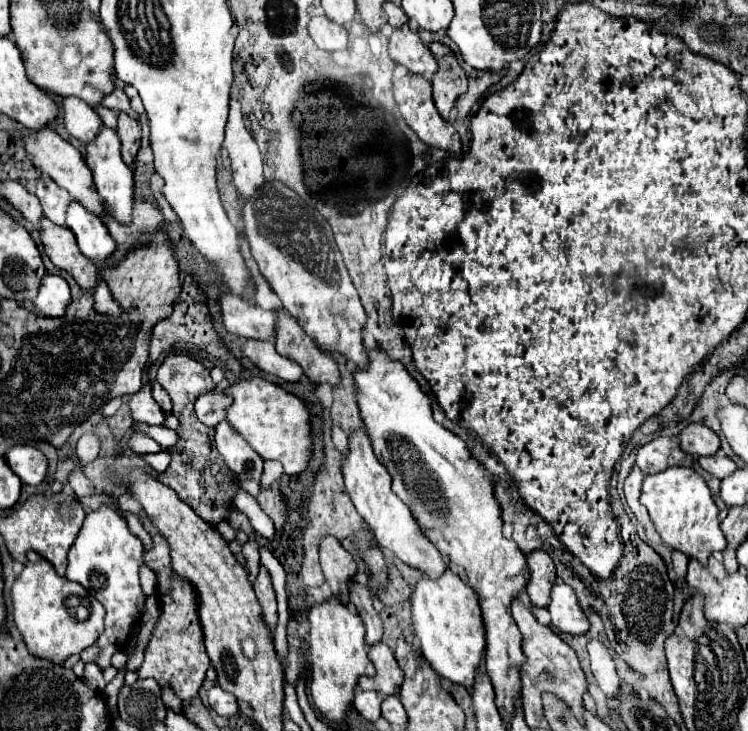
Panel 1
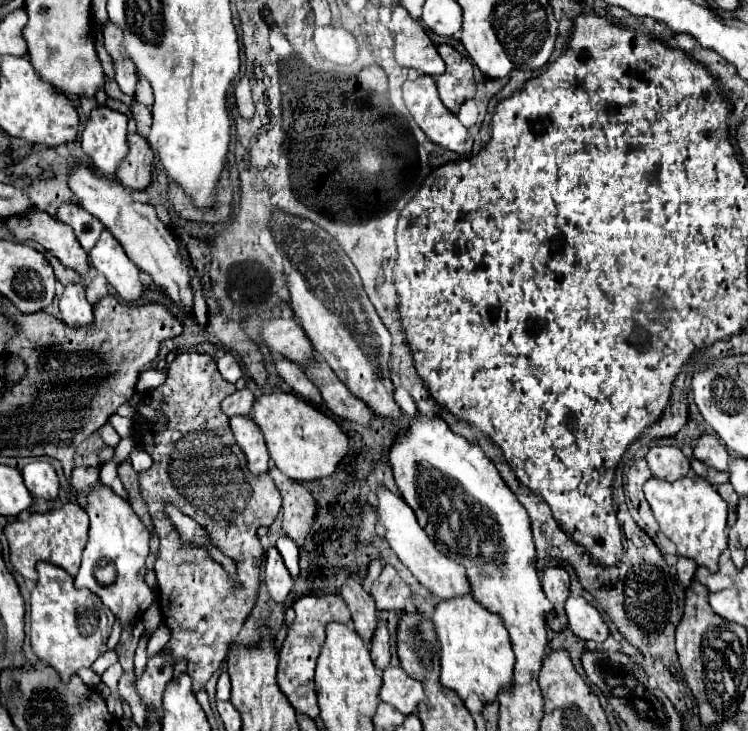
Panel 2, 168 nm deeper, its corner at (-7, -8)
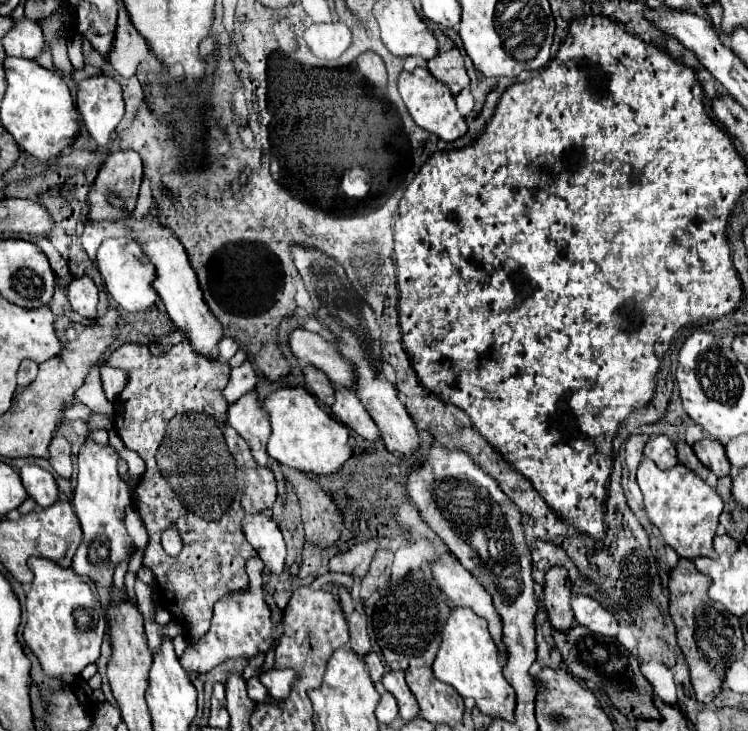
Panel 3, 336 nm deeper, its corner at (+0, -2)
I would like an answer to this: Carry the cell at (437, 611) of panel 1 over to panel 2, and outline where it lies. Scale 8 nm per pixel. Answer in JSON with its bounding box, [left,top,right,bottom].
[432,596,514,702]

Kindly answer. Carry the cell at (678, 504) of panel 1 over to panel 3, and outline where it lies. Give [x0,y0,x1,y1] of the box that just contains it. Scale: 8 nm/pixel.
[637,458,723,560]

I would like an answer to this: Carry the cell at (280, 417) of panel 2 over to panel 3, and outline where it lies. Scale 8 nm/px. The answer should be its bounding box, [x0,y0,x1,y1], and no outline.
[263,388,353,474]

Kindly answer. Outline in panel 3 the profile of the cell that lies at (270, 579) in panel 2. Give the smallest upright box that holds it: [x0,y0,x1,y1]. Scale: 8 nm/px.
[241,514,285,574]

